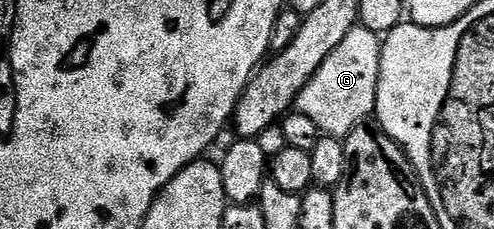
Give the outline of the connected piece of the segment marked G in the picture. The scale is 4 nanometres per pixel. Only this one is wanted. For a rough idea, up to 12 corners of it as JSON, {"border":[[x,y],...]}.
{"border":[[352,29],[297,111],[344,138],[373,115],[379,33]]}

